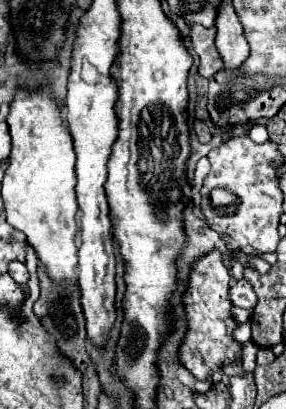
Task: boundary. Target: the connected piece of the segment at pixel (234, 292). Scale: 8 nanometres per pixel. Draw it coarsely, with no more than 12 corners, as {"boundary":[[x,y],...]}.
{"boundary":[[241,279],[231,287],[235,307],[253,309],[257,295],[249,281]]}

